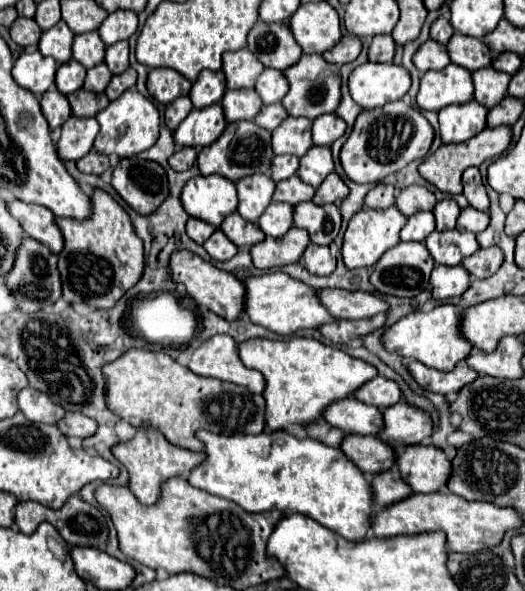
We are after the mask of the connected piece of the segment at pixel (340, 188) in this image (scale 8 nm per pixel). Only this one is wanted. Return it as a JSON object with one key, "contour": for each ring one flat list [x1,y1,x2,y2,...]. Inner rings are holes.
{"contour":[[330,173,326,177,326,181,318,187,318,191,316,191,316,195,314,195,312,201,318,203,318,205,322,205,322,203,340,203,348,195,350,195,350,189,342,181,342,177,336,175,336,173]]}

